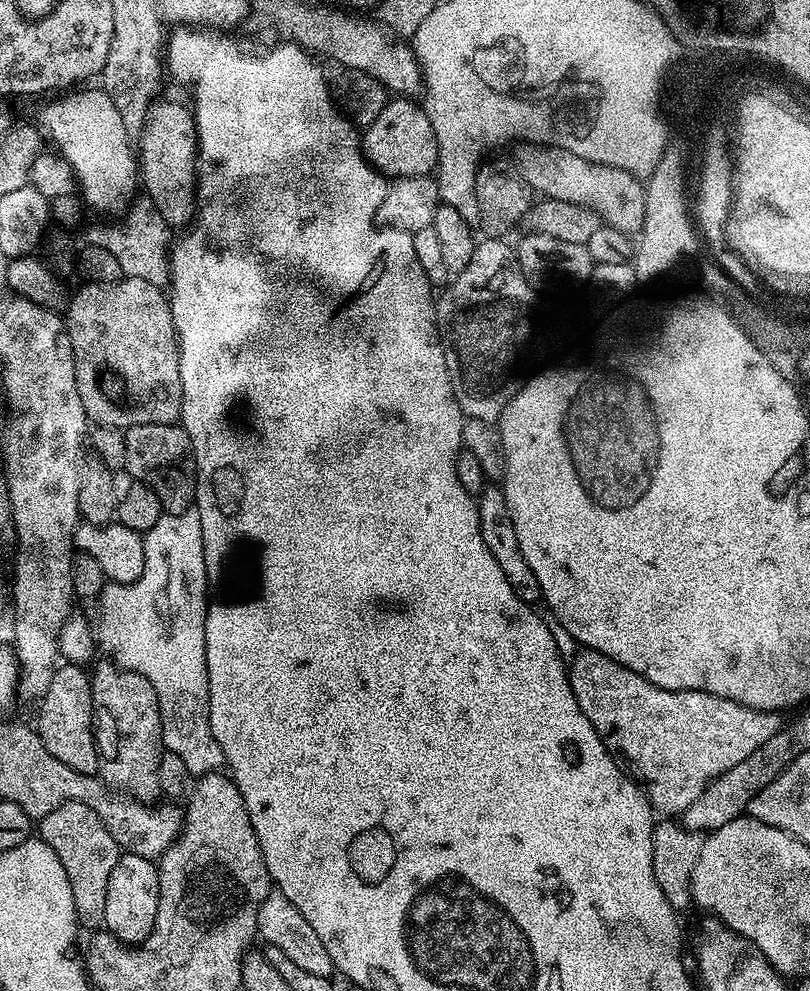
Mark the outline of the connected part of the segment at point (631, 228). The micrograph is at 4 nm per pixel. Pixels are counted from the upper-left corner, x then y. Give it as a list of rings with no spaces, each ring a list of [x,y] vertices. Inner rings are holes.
[[[524,142],[517,148],[520,149],[517,150],[516,156],[514,155],[515,166],[529,188],[539,193],[541,197],[549,200],[585,204],[587,208],[594,209],[600,215],[603,223],[629,234],[639,233],[644,222],[644,184],[631,172],[614,166],[583,160],[578,158],[578,154],[574,154],[565,148],[556,148],[553,144],[529,144]]]

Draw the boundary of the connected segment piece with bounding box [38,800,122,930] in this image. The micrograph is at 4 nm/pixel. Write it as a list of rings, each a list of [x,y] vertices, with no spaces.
[[[66,802],[50,814],[43,816],[38,822],[38,836],[58,854],[58,862],[62,862],[62,870],[66,870],[66,878],[70,878],[70,894],[74,894],[74,910],[76,922],[81,929],[100,930],[104,928],[106,918],[106,886],[110,886],[110,870],[118,862],[122,854],[110,838],[110,830],[90,810],[90,806],[82,806],[82,802]]]

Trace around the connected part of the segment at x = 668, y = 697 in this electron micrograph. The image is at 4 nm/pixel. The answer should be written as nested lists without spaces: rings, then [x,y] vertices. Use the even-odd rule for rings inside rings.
[[[581,647],[571,657],[567,669],[568,681],[574,690],[574,698],[578,698],[578,706],[582,706],[582,714],[590,718],[590,726],[594,726],[617,764],[643,788],[653,809],[657,813],[664,812],[660,814],[685,812],[690,802],[694,802],[694,798],[698,798],[714,778],[750,758],[750,754],[754,754],[762,742],[774,738],[782,726],[782,716],[778,712],[754,710],[730,698],[718,698],[705,692],[666,690],[662,686],[654,686],[654,682],[634,674],[634,670],[606,658],[606,654],[593,648]]]

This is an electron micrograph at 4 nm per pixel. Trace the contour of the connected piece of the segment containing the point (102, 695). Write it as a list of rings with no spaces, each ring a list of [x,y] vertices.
[[[104,658],[96,669],[91,669],[90,679],[92,681],[92,726],[96,734],[100,779],[109,788],[123,795],[133,796],[143,804],[155,805],[162,796],[158,786],[158,762],[166,749],[162,738],[158,694],[154,694],[154,686],[150,686],[150,682],[142,678],[142,674],[134,670],[126,670],[111,658]]]

